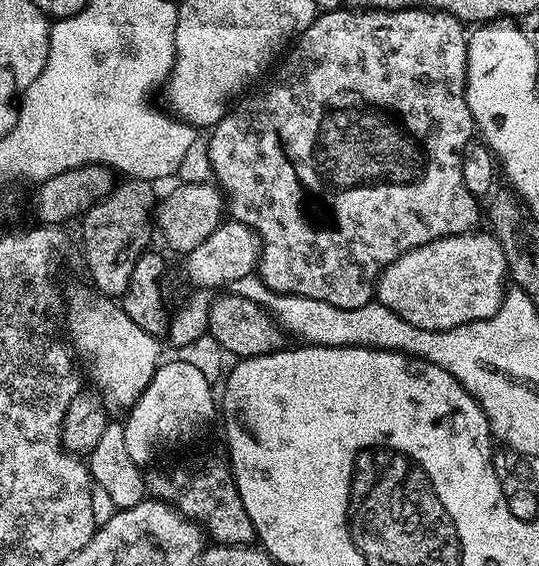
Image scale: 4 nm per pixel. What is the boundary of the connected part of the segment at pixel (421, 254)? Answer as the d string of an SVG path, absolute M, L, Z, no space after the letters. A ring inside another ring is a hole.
M480 234L451 235L445 239L430 241L418 249L410 249L410 253L398 257L398 261L391 263L380 275L376 283L375 302L386 305L386 309L398 313L402 321L427 331L449 331L458 325L494 317L504 300L510 276L504 250L495 235Z

